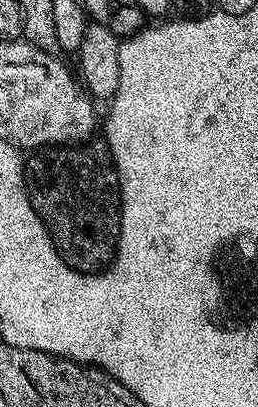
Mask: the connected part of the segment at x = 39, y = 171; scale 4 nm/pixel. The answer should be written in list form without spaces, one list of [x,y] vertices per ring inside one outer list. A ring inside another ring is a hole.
[[[92,139],[90,142],[76,144],[70,149],[71,156],[66,156],[66,151],[60,150],[55,146],[48,146],[42,150],[35,150],[26,157],[25,167],[23,169],[23,178],[27,190],[27,201],[33,206],[33,210],[41,218],[45,230],[51,236],[51,242],[59,252],[60,258],[68,266],[75,268],[78,272],[97,272],[107,267],[111,263],[116,251],[119,238],[119,217],[121,215],[121,193],[119,191],[119,173],[115,171],[115,161],[111,158],[111,149],[106,139]]]

